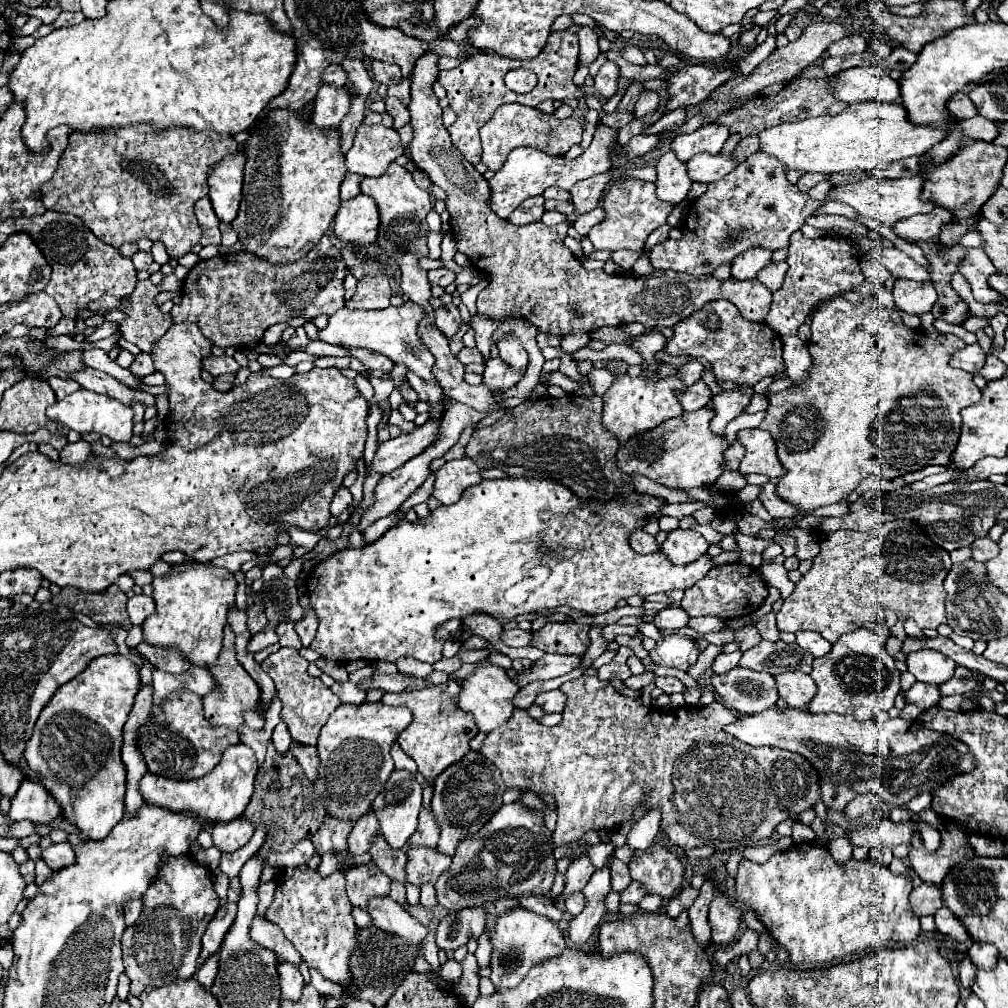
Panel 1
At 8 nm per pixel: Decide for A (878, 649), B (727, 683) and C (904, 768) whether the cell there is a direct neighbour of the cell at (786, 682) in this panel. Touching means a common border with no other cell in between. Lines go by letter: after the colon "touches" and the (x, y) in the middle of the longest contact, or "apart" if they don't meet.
A: touches (814, 693)
B: touches (775, 686)
C: touches (798, 709)

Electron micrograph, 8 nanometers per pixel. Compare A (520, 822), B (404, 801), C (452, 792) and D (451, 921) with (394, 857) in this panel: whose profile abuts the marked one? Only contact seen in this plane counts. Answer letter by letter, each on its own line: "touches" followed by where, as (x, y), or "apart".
A: apart
B: touches (389, 844)
C: apart
D: apart

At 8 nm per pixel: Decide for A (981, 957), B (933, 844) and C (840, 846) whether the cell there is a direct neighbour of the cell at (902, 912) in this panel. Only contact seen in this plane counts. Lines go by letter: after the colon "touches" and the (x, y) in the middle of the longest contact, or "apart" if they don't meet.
A: apart
B: apart
C: touches (835, 858)

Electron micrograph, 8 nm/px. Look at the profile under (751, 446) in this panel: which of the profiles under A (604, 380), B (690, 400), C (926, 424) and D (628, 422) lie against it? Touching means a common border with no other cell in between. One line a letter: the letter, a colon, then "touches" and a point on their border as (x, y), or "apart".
A: apart
B: apart
C: touches (775, 449)
D: apart

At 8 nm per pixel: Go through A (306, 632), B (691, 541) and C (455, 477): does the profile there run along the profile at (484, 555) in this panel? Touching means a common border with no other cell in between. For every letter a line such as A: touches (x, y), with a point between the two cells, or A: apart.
A: touches (316, 627)
B: touches (679, 564)
C: touches (462, 493)

